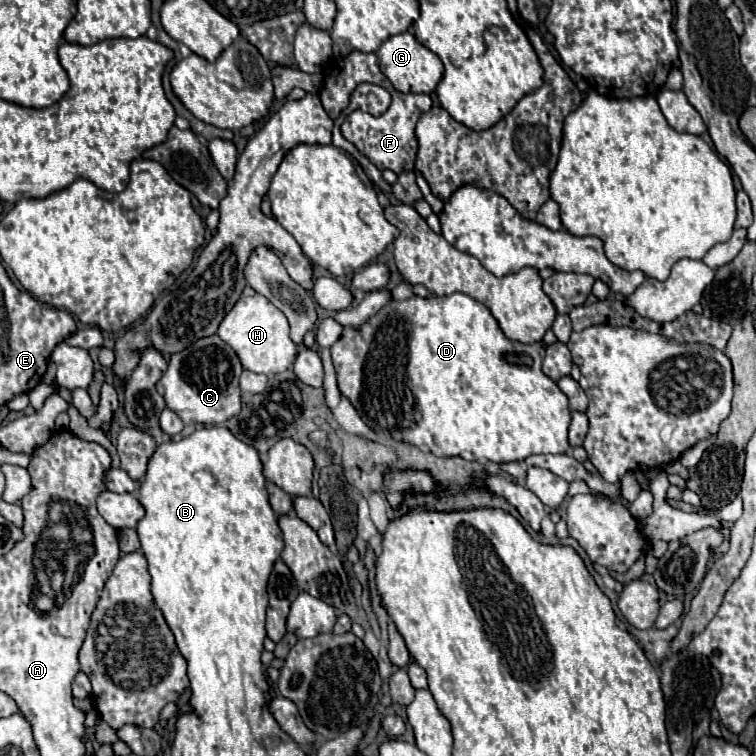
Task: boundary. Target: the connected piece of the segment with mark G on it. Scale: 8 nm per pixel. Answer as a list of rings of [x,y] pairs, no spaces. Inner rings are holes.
[[[398,33],[382,43],[382,47],[376,51],[376,57],[380,61],[382,73],[388,77],[388,81],[394,85],[394,89],[402,93],[434,93],[436,85],[440,83],[444,75],[444,65],[436,53],[420,45],[412,33]]]

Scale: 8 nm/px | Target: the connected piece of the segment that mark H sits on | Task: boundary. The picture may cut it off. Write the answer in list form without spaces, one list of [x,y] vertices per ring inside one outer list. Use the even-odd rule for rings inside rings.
[[[264,295],[240,297],[232,311],[228,311],[224,321],[220,323],[218,335],[236,351],[244,369],[254,373],[280,373],[286,371],[296,359],[296,345],[290,339],[286,315]]]

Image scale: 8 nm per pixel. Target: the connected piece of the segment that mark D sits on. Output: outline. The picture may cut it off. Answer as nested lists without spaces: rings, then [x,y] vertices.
[[[452,293],[448,297],[410,297],[406,301],[390,301],[386,303],[374,317],[370,317],[368,323],[364,323],[360,329],[344,329],[340,339],[330,347],[332,363],[336,369],[336,381],[338,391],[354,405],[362,421],[380,437],[400,441],[400,443],[412,443],[416,447],[430,449],[436,457],[462,457],[466,461],[494,461],[494,463],[510,463],[510,461],[522,461],[528,455],[534,453],[564,453],[568,449],[568,425],[570,425],[570,407],[566,395],[558,389],[558,385],[542,373],[542,361],[544,361],[544,349],[546,345],[532,343],[524,345],[518,341],[510,341],[504,337],[502,329],[498,327],[498,321],[492,317],[492,313],[478,303],[476,299],[464,295],[464,293]]]

